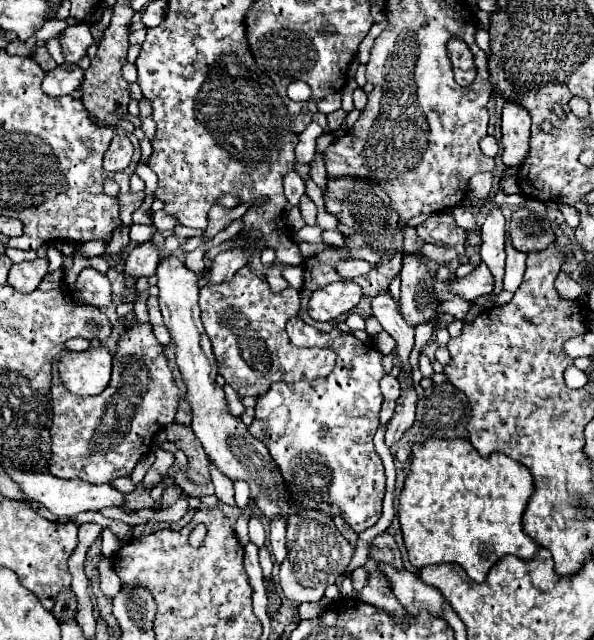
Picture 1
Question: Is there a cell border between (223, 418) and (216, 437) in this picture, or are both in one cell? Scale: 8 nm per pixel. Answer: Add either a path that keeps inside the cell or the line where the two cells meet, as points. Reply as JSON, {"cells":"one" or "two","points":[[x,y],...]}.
{"cells":"one","points":[[220,428]]}

